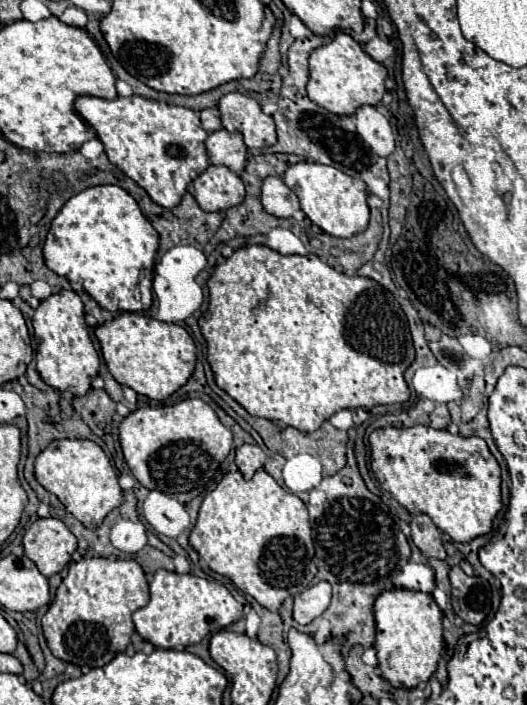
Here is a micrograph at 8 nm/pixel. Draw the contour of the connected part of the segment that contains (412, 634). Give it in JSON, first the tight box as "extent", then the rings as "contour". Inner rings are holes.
{"extent":[374,589,442,689],"contour":[[[392,589],[378,595],[374,603],[376,611],[376,655],[382,677],[392,687],[414,689],[426,683],[440,661],[442,655],[442,611],[434,599],[426,593],[414,593],[406,589]]]}

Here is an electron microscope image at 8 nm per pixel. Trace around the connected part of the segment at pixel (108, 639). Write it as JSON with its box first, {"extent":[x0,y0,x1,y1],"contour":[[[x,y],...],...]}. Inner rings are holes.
{"extent":[42,559,148,667],"contour":[[[134,559],[72,561],[48,613],[42,617],[52,655],[78,667],[104,667],[130,643],[134,633],[132,613],[144,607],[148,599],[148,581]]]}

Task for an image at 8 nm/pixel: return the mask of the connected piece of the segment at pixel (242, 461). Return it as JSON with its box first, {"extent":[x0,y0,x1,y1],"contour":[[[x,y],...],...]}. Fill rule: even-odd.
{"extent":[236,445,266,479],"contour":[[[242,445],[236,449],[236,465],[240,473],[250,479],[266,461],[266,453],[258,445]]]}

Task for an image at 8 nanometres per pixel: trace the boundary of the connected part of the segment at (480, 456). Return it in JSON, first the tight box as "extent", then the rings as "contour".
{"extent":[370,425,502,543],"contour":[[[414,425],[408,429],[384,427],[370,435],[372,447],[372,471],[380,481],[382,489],[388,491],[410,515],[428,515],[434,525],[450,535],[456,543],[470,543],[476,537],[488,535],[496,515],[502,511],[502,493],[500,493],[500,465],[490,453],[488,445],[480,437],[462,437],[452,435],[450,431],[440,431],[432,427]]]}

